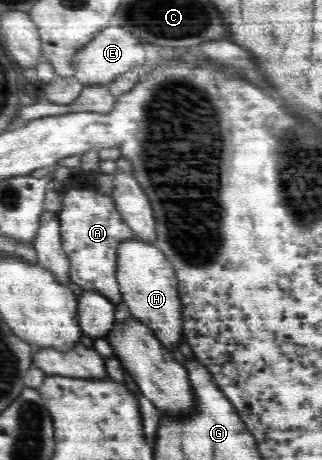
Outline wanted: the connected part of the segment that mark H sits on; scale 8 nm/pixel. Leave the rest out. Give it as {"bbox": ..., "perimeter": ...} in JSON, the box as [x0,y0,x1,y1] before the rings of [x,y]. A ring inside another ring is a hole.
{"bbox":[118,238,183,349],"perimeter":[[[137,238],[124,240],[118,250],[118,278],[123,301],[132,317],[146,325],[167,349],[179,349],[183,339],[183,314],[174,267],[157,247]]]}

